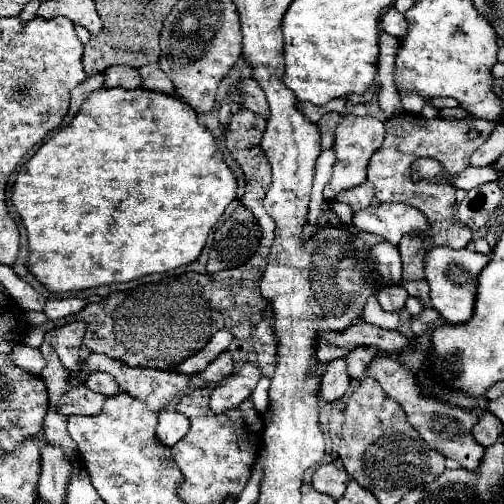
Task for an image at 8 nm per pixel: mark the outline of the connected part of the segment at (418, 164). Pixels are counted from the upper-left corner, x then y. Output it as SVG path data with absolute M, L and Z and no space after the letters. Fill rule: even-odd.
M417 159L413 165L413 181L421 179L421 177L435 179L441 173L443 173L441 163L433 163L433 159Z

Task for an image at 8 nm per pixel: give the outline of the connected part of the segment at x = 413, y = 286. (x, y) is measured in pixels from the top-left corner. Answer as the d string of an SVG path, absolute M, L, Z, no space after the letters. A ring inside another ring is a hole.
M401 281L399 285L405 287L409 295L421 299L425 307L431 307L431 301L429 301L429 287L427 287L425 281Z

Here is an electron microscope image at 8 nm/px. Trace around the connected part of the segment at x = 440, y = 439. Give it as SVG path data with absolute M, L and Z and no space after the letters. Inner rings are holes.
M377 357L367 367L367 375L375 377L381 383L383 391L405 409L409 423L419 431L419 435L425 439L425 443L433 451L439 451L443 457L457 461L461 467L465 467L469 471L477 471L477 467L481 463L481 455L485 455L485 447L481 447L471 435L471 429L477 423L477 415L473 415L471 411L465 411L465 409L445 405L437 399L423 397L421 389L415 383L415 375L411 371L407 371L405 367L401 367L395 359Z

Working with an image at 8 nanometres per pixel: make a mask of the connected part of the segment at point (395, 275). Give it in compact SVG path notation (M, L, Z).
M381 241L371 247L371 253L377 259L377 273L387 279L385 283L399 283L401 279L401 257L399 249L387 241Z

